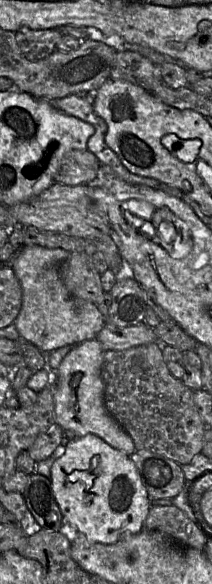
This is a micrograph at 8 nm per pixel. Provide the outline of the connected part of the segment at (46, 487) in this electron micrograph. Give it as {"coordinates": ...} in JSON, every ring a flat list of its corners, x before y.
{"coordinates":[[37,472,32,473,22,495,29,511,41,528,60,530,63,515,55,499,51,479]]}

